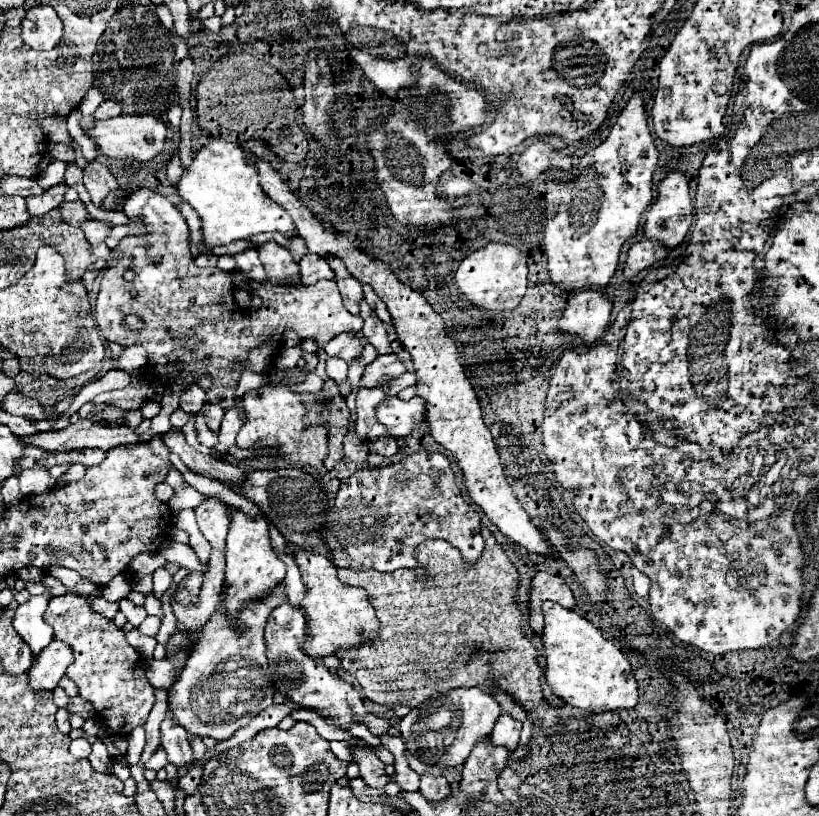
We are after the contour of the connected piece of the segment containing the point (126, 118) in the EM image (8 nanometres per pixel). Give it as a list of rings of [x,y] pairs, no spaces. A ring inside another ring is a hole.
[[[119,115],[113,119],[97,121],[93,131],[87,131],[93,137],[95,145],[113,159],[129,159],[133,163],[149,161],[163,151],[163,141],[167,137],[167,125],[153,115]]]

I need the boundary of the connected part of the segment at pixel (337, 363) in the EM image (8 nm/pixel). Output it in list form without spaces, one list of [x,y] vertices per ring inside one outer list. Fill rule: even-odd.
[[[329,357],[327,359],[327,375],[339,383],[345,383],[347,381],[347,363],[339,357]]]

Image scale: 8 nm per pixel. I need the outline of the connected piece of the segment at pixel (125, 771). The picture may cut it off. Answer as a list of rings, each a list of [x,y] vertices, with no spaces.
[[[113,757],[111,771],[113,771],[113,775],[115,775],[117,779],[121,779],[121,781],[125,781],[125,779],[131,777],[131,775],[129,775],[129,765],[123,763],[123,757]]]

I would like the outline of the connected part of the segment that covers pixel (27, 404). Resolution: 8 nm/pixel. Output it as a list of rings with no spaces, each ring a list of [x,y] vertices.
[[[21,393],[9,395],[9,399],[5,401],[5,411],[9,411],[11,415],[33,417],[35,421],[45,421],[47,419],[47,413],[45,413],[43,405],[37,403],[37,401],[33,401],[31,397],[21,395]]]

